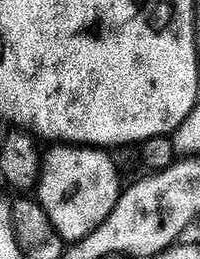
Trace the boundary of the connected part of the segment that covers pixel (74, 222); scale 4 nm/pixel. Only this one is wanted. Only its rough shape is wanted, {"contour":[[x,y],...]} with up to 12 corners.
{"contour":[[99,147],[42,154],[37,200],[67,243],[101,227],[119,173]]}

